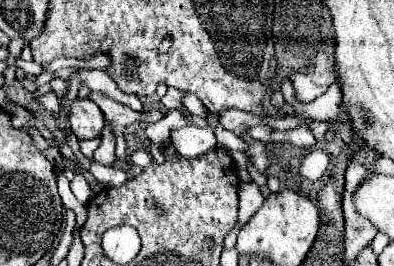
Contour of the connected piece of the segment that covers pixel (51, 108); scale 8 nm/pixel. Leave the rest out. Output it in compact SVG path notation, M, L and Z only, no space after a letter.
M47 92L45 96L41 96L41 98L39 98L39 104L41 104L47 112L51 112L55 118L59 118L61 106L59 106L59 100L57 100L55 92Z

